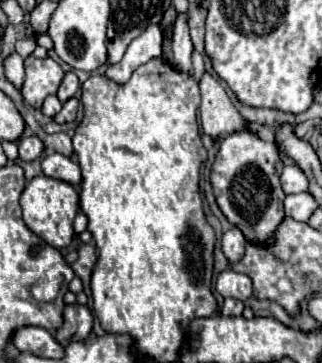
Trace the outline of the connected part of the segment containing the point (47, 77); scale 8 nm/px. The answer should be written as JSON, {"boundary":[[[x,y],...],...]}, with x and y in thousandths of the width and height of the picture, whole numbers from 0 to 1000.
{"boundary":[[[99,152],[75,163],[75,190],[81,212],[62,256],[81,284],[93,284],[106,300],[124,300],[130,278],[180,251],[199,196],[161,157],[112,163]]]}

